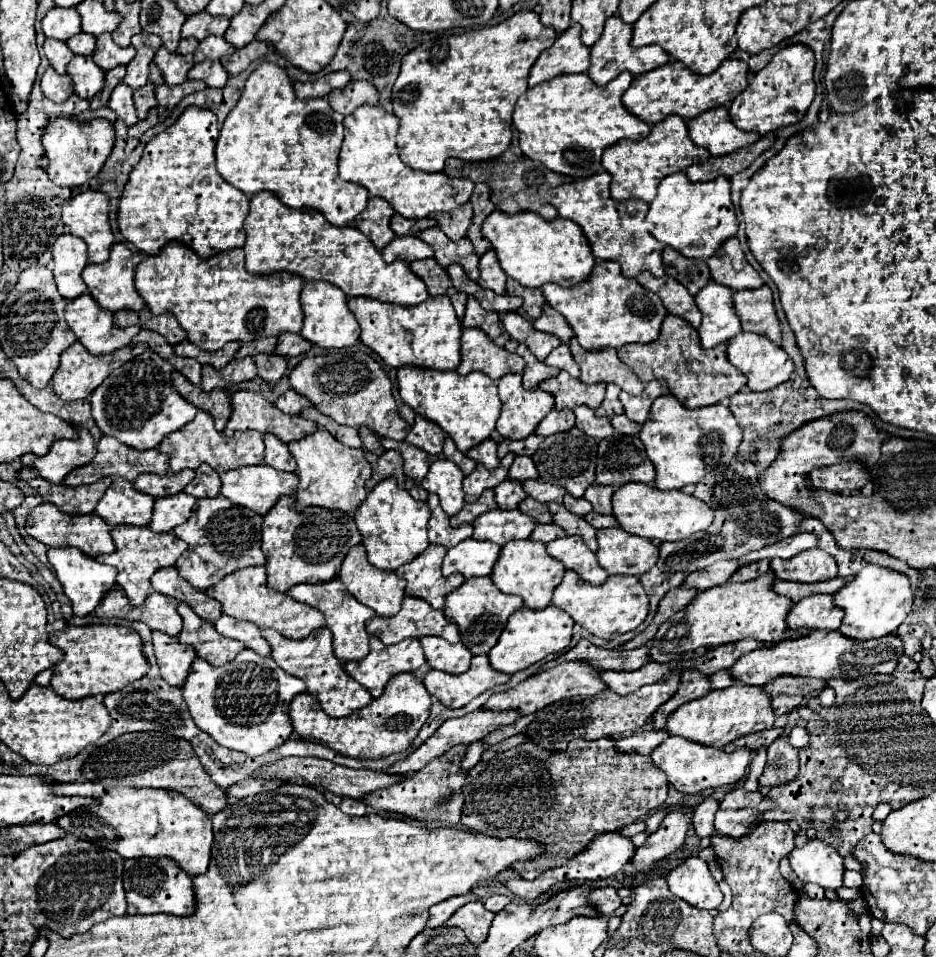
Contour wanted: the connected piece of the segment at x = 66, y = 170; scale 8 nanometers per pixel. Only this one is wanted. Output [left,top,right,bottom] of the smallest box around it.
[43,117,115,187]

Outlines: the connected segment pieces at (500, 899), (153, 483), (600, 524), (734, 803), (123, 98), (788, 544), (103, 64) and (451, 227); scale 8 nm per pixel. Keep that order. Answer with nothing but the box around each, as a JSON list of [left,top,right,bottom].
[[485,895,511,913],[135,469,195,497],[585,511,617,529],[721,789,763,809],[109,83,139,125],[739,533,817,565],[93,33,135,71],[437,203,473,239]]

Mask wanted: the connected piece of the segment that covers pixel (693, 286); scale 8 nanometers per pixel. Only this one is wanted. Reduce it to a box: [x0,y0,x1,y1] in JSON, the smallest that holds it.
[663,247,711,295]

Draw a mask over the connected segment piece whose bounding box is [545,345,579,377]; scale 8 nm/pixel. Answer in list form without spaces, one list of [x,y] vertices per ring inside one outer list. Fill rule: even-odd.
[[[559,345],[555,351],[551,351],[551,355],[545,359],[545,365],[559,367],[559,369],[567,371],[571,377],[579,377],[579,367],[567,345]]]

